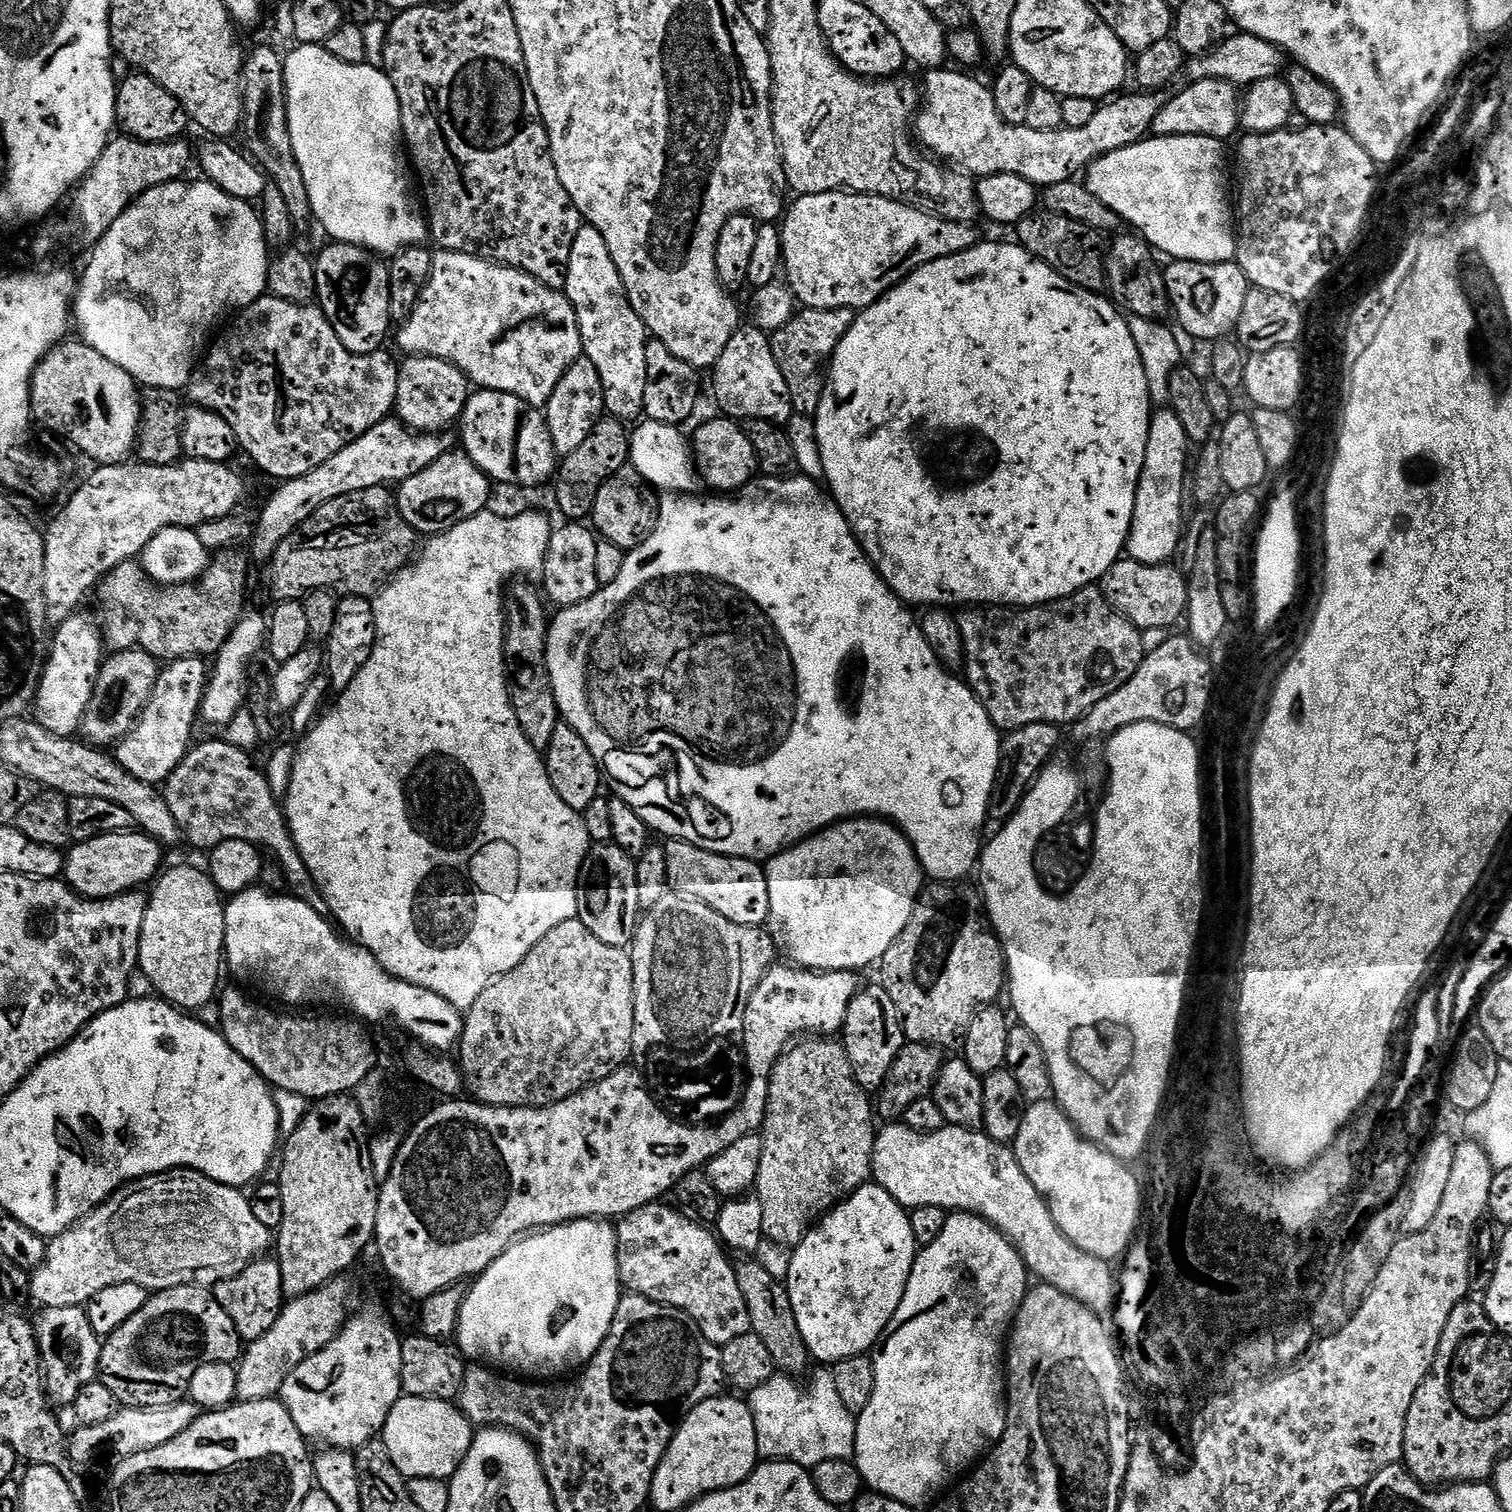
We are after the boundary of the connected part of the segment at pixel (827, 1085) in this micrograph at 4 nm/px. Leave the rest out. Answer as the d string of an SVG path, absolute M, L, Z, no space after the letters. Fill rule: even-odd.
M804 1038L789 1047L768 1084L763 1152L754 1188L762 1206L763 1233L779 1234L789 1246L799 1244L816 1221L872 1176L874 1104L854 1077L843 1043L832 1040Z

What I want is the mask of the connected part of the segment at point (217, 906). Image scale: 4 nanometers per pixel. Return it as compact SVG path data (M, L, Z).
M176 866L165 869L157 879L154 892L149 895L140 935L139 969L156 988L159 997L177 1008L196 1012L204 1007L219 991L220 976L224 971L225 912L222 894L209 873L194 866Z

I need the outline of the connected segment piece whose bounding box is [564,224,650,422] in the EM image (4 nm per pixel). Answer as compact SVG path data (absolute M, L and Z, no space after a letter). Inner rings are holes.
M586 224L575 238L564 293L576 310L577 325L585 357L597 366L604 390L605 411L621 421L643 413L650 368L647 346L650 333L629 302L617 264L601 234Z

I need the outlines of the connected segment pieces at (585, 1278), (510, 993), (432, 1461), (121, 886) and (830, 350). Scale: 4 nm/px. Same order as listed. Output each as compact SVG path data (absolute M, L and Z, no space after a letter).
M604 1218L569 1220L563 1224L554 1224L543 1230L525 1234L519 1240L513 1240L508 1249L499 1258L493 1260L492 1265L486 1271L481 1272L471 1281L470 1287L467 1289L465 1298L461 1302L459 1323L454 1328L454 1340L456 1338L455 1343L458 1345L459 1351L469 1361L483 1362L488 1366L499 1366L505 1373L519 1374L524 1378L560 1378L565 1375L563 1372L567 1370L572 1356L574 1359L580 1360L579 1362L591 1360L592 1355L597 1352L605 1338L613 1331L612 1323L616 1320L616 1311L620 1308L620 1292L622 1293L618 1232L613 1225L611 1228L608 1224L611 1223Z
M579 918L550 930L514 970L492 981L469 1005L458 1045L467 1091L482 1104L547 1108L582 1091L597 1078L612 1075L617 1071L614 1064L596 1062L626 1064L634 1052L635 971L629 951L605 944Z
M401 1395L399 1402L392 1407L382 1429L382 1439L392 1464L405 1478L420 1477L445 1481L456 1473L458 1466L464 1461L464 1455L472 1445L473 1435L473 1425L455 1403L405 1395Z
M140 830L107 832L92 840L73 843L67 849L63 879L74 892L83 893L90 900L106 900L122 896L126 892L139 889L148 879L161 871L160 841Z
M809 308L799 311L786 325L771 333L772 353L782 378L786 378L793 405L808 416L814 415L820 399L825 399L826 365L856 317L857 313L850 308Z

